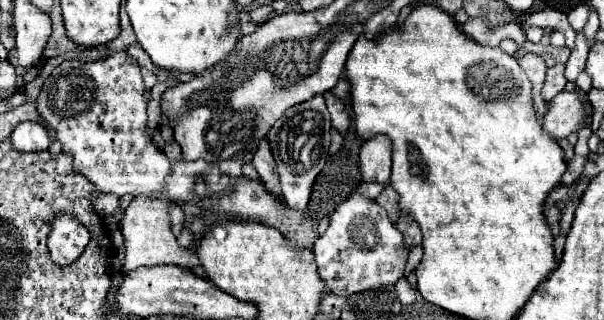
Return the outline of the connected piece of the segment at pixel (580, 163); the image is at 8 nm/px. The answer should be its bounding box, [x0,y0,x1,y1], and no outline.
[563,156,587,184]

